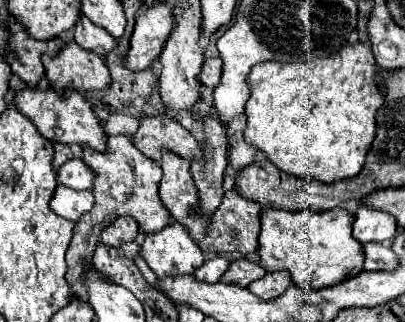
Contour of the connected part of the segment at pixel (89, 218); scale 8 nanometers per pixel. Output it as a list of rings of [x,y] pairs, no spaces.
[[[107,134],[105,152],[89,150],[89,146],[83,146],[83,162],[95,174],[95,182],[93,182],[95,206],[77,220],[75,230],[73,230],[73,238],[71,238],[69,248],[67,248],[67,266],[69,266],[67,282],[69,282],[69,286],[83,284],[83,278],[79,276],[81,274],[79,272],[81,270],[79,268],[81,258],[87,258],[93,254],[101,230],[107,228],[115,218],[125,216],[125,214],[133,216],[139,222],[139,228],[143,234],[157,232],[171,222],[171,214],[161,204],[159,192],[157,192],[159,180],[161,180],[161,166],[155,160],[141,154],[135,148],[135,144],[129,140],[129,136]]]

